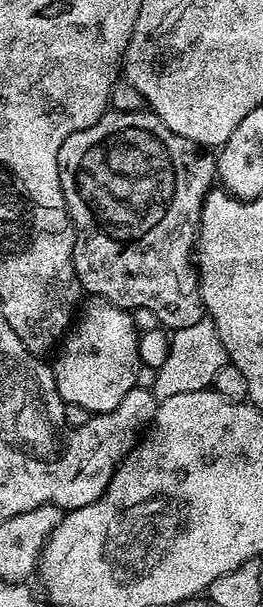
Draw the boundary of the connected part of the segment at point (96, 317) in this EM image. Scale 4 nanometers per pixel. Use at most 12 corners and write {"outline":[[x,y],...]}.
{"outline":[[102,299],[53,361],[64,406],[117,408],[136,388],[139,334]]}

